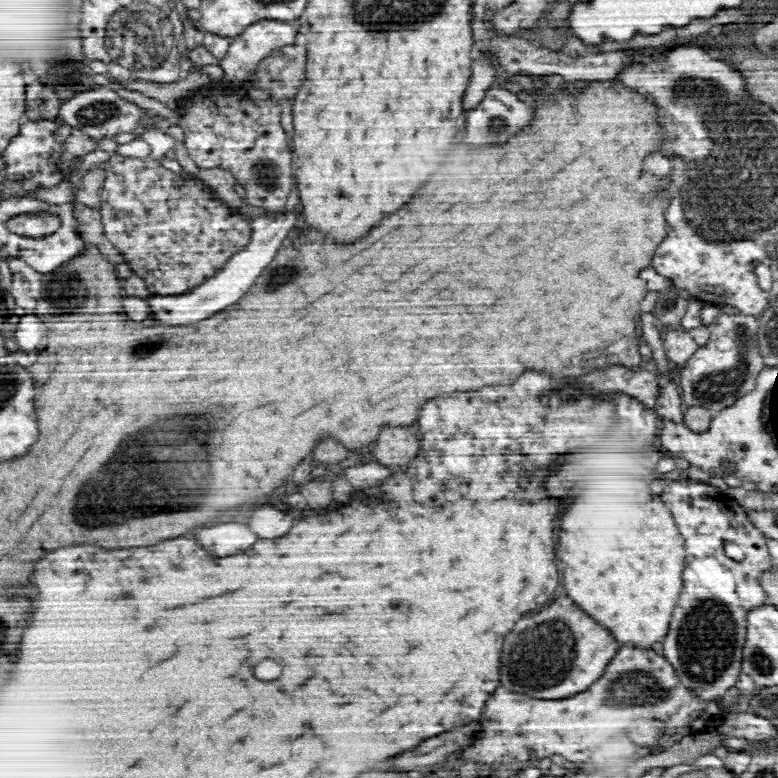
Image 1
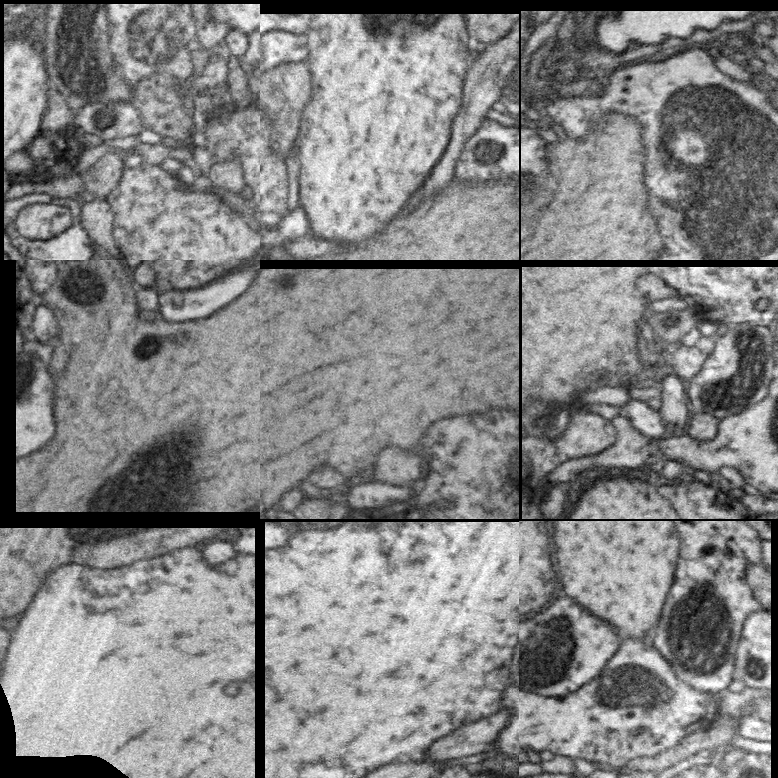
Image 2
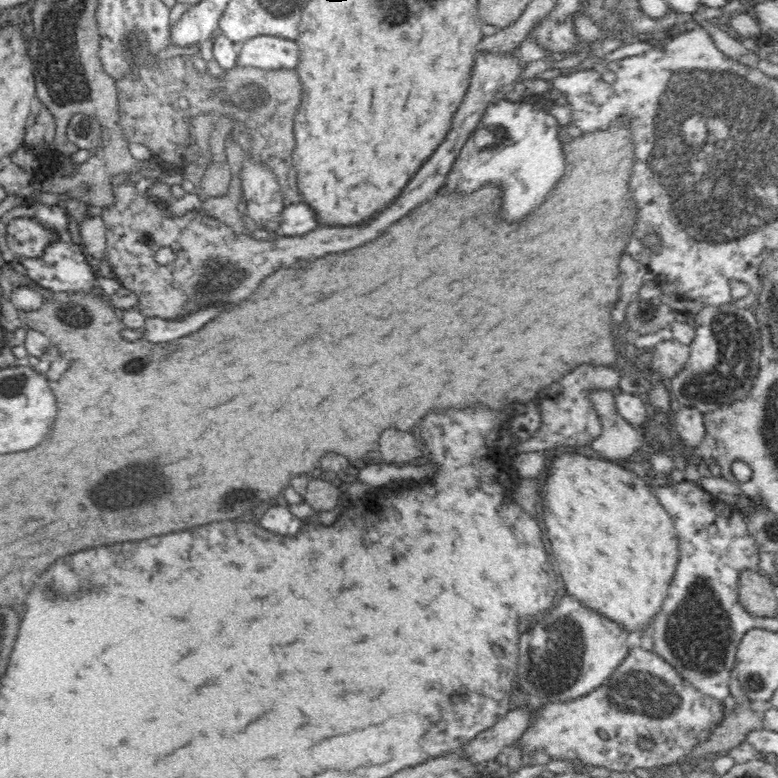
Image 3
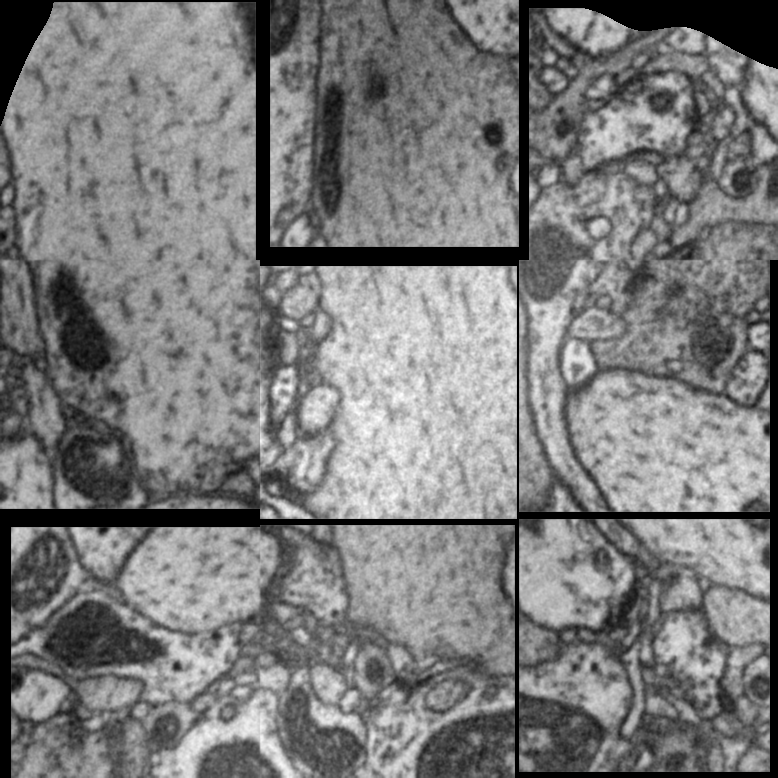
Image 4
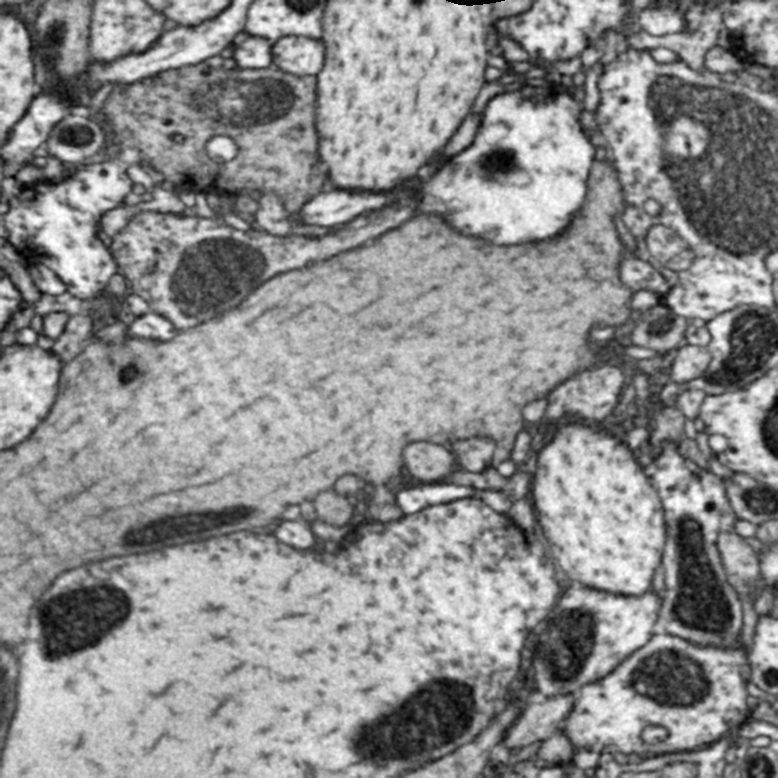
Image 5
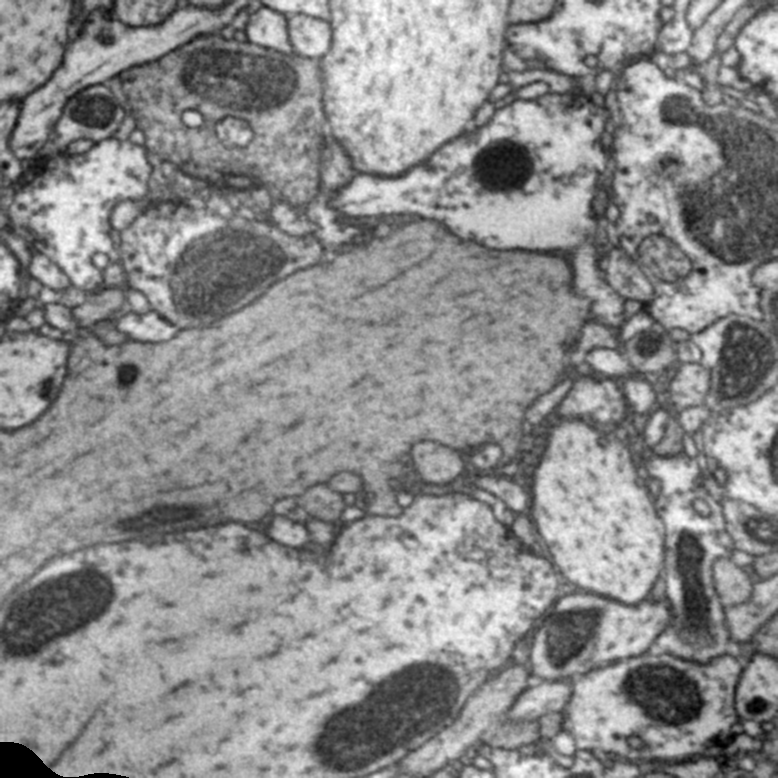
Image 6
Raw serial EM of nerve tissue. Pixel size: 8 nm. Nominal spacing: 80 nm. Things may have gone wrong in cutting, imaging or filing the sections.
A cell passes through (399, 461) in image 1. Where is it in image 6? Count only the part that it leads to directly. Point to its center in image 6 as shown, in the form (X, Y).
(435, 463)

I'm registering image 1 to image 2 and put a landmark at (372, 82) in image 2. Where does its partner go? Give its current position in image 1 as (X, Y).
(374, 62)

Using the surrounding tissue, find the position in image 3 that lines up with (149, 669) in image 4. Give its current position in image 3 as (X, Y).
(719, 562)

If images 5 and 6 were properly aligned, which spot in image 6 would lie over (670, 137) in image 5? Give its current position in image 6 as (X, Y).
(677, 151)

